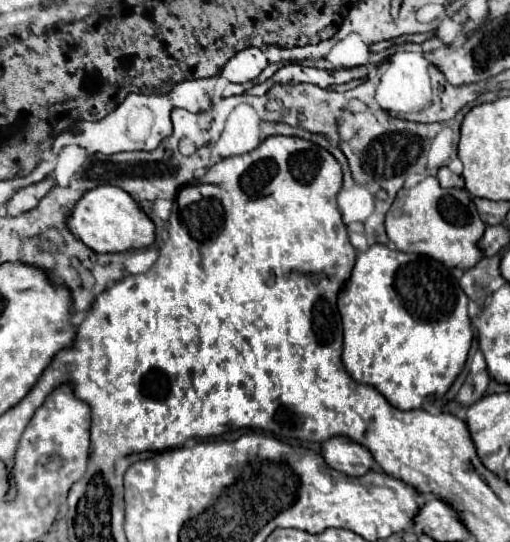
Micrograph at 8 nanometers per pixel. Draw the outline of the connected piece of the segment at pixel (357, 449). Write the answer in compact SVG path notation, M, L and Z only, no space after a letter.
M335 436L335 438L325 440L321 444L321 456L331 468L343 474L351 474L351 476L365 474L367 470L375 466L371 452L365 446L345 436Z

